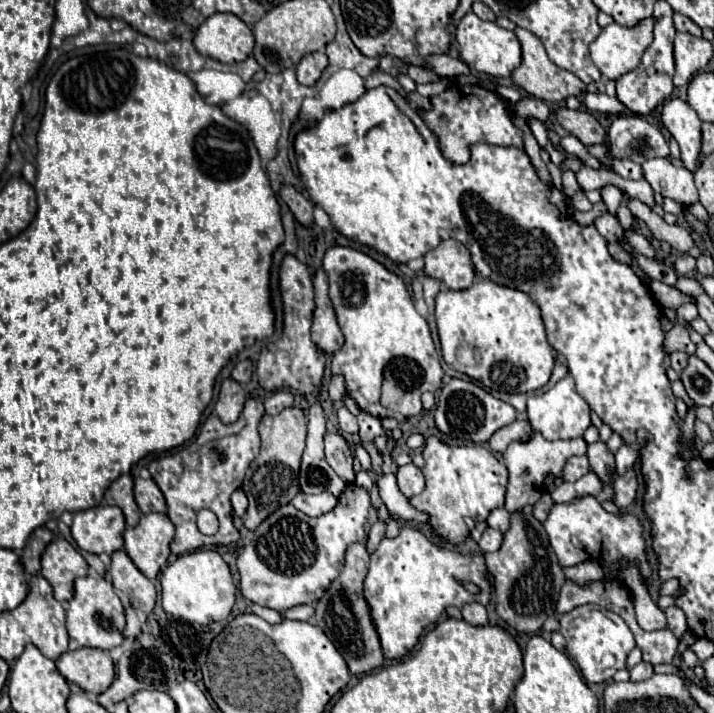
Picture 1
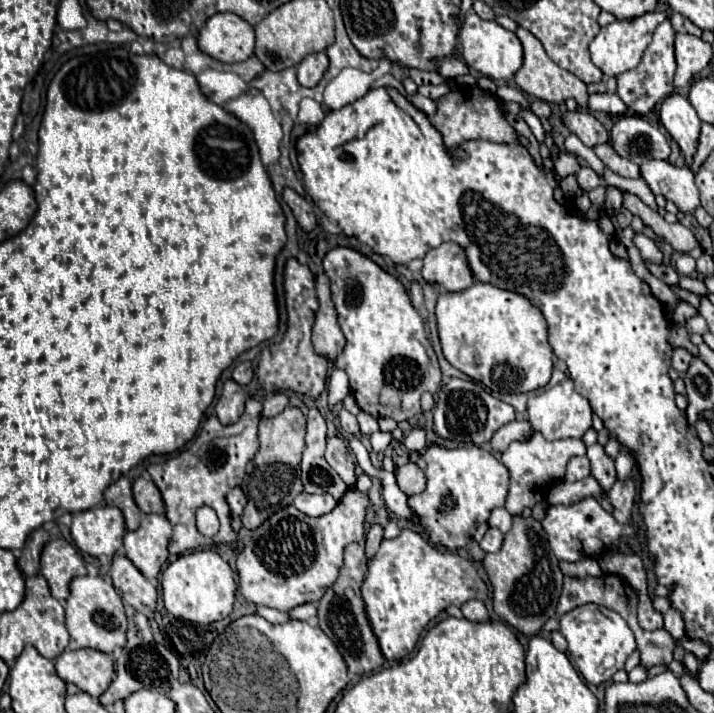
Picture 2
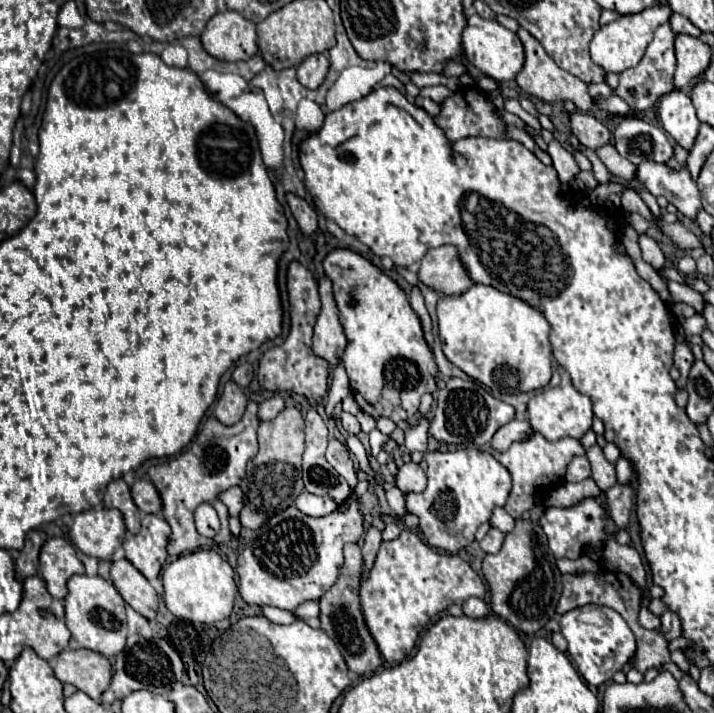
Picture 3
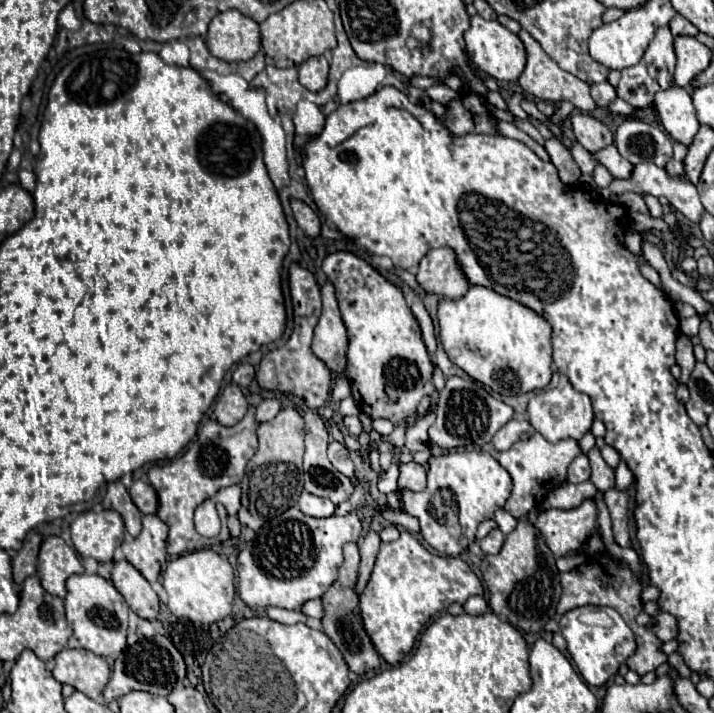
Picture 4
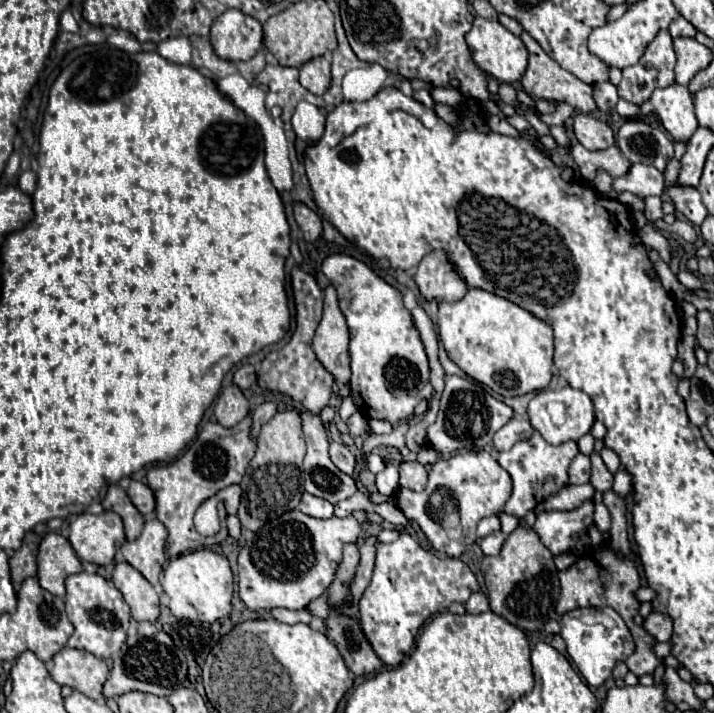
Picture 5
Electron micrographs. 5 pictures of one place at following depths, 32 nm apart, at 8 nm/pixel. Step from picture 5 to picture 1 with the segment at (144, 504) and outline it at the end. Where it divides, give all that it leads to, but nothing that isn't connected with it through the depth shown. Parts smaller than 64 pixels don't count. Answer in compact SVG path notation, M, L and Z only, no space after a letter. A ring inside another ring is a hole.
M136 478L134 480L134 496L136 496L138 508L144 514L148 514L148 512L166 512L164 494L160 492L160 488L156 486L156 482L152 478L148 478L148 480Z

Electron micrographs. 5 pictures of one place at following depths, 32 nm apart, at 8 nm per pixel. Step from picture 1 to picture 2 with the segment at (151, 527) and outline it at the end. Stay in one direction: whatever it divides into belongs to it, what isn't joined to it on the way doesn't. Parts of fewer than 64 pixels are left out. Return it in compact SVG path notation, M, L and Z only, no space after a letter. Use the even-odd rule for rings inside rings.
M144 514L138 530L124 534L126 556L150 582L156 582L162 564L168 560L170 538L172 526L164 514Z

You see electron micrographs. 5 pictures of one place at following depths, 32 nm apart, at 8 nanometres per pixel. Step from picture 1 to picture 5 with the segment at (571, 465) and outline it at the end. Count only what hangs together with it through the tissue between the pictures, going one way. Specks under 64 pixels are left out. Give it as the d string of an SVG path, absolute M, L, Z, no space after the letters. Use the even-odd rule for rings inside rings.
M578 454L568 468L568 476L570 476L570 484L588 482L590 480L590 458L584 454Z

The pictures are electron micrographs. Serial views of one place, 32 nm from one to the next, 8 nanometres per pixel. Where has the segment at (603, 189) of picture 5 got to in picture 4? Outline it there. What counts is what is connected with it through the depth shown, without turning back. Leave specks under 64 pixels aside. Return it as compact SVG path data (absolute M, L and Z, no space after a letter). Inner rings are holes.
M599 163L595 167L593 178L596 188L604 188L608 186L613 180L613 177L608 172L608 170Z

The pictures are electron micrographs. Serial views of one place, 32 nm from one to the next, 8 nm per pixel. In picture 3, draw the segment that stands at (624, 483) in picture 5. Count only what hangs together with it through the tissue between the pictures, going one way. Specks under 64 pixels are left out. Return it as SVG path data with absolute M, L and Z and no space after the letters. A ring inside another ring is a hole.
M620 456L616 460L616 474L618 474L618 482L628 482L632 478L632 462L626 456Z

